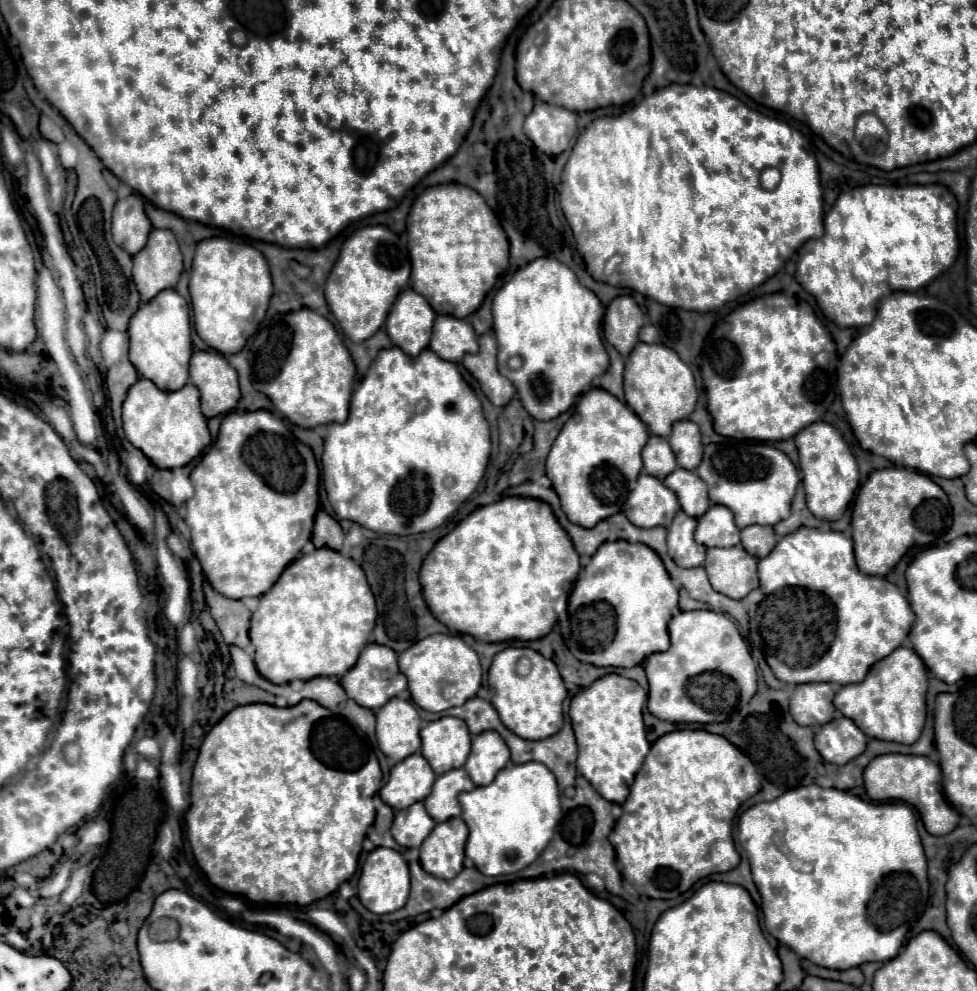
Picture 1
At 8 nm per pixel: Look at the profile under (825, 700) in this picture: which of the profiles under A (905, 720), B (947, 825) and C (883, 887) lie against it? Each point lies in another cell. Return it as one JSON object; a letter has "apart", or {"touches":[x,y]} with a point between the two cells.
{"A":{"touches":[833,701]},"B":"apart","C":"apart"}

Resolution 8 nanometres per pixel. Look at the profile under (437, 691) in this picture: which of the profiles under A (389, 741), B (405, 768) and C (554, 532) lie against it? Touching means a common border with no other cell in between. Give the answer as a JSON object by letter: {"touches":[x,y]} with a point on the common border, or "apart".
{"A":{"touches":[412,701]},"B":"apart","C":{"touches":[458,633]}}

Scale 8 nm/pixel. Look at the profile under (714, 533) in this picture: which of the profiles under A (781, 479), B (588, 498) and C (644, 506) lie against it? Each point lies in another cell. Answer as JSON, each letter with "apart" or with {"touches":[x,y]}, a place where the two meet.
{"A":{"touches":[730,510]},"B":"apart","C":"apart"}

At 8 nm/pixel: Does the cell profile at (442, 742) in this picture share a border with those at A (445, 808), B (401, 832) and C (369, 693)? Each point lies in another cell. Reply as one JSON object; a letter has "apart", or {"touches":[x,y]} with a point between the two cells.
{"A":{"touches":[444,773]},"B":"apart","C":"apart"}

